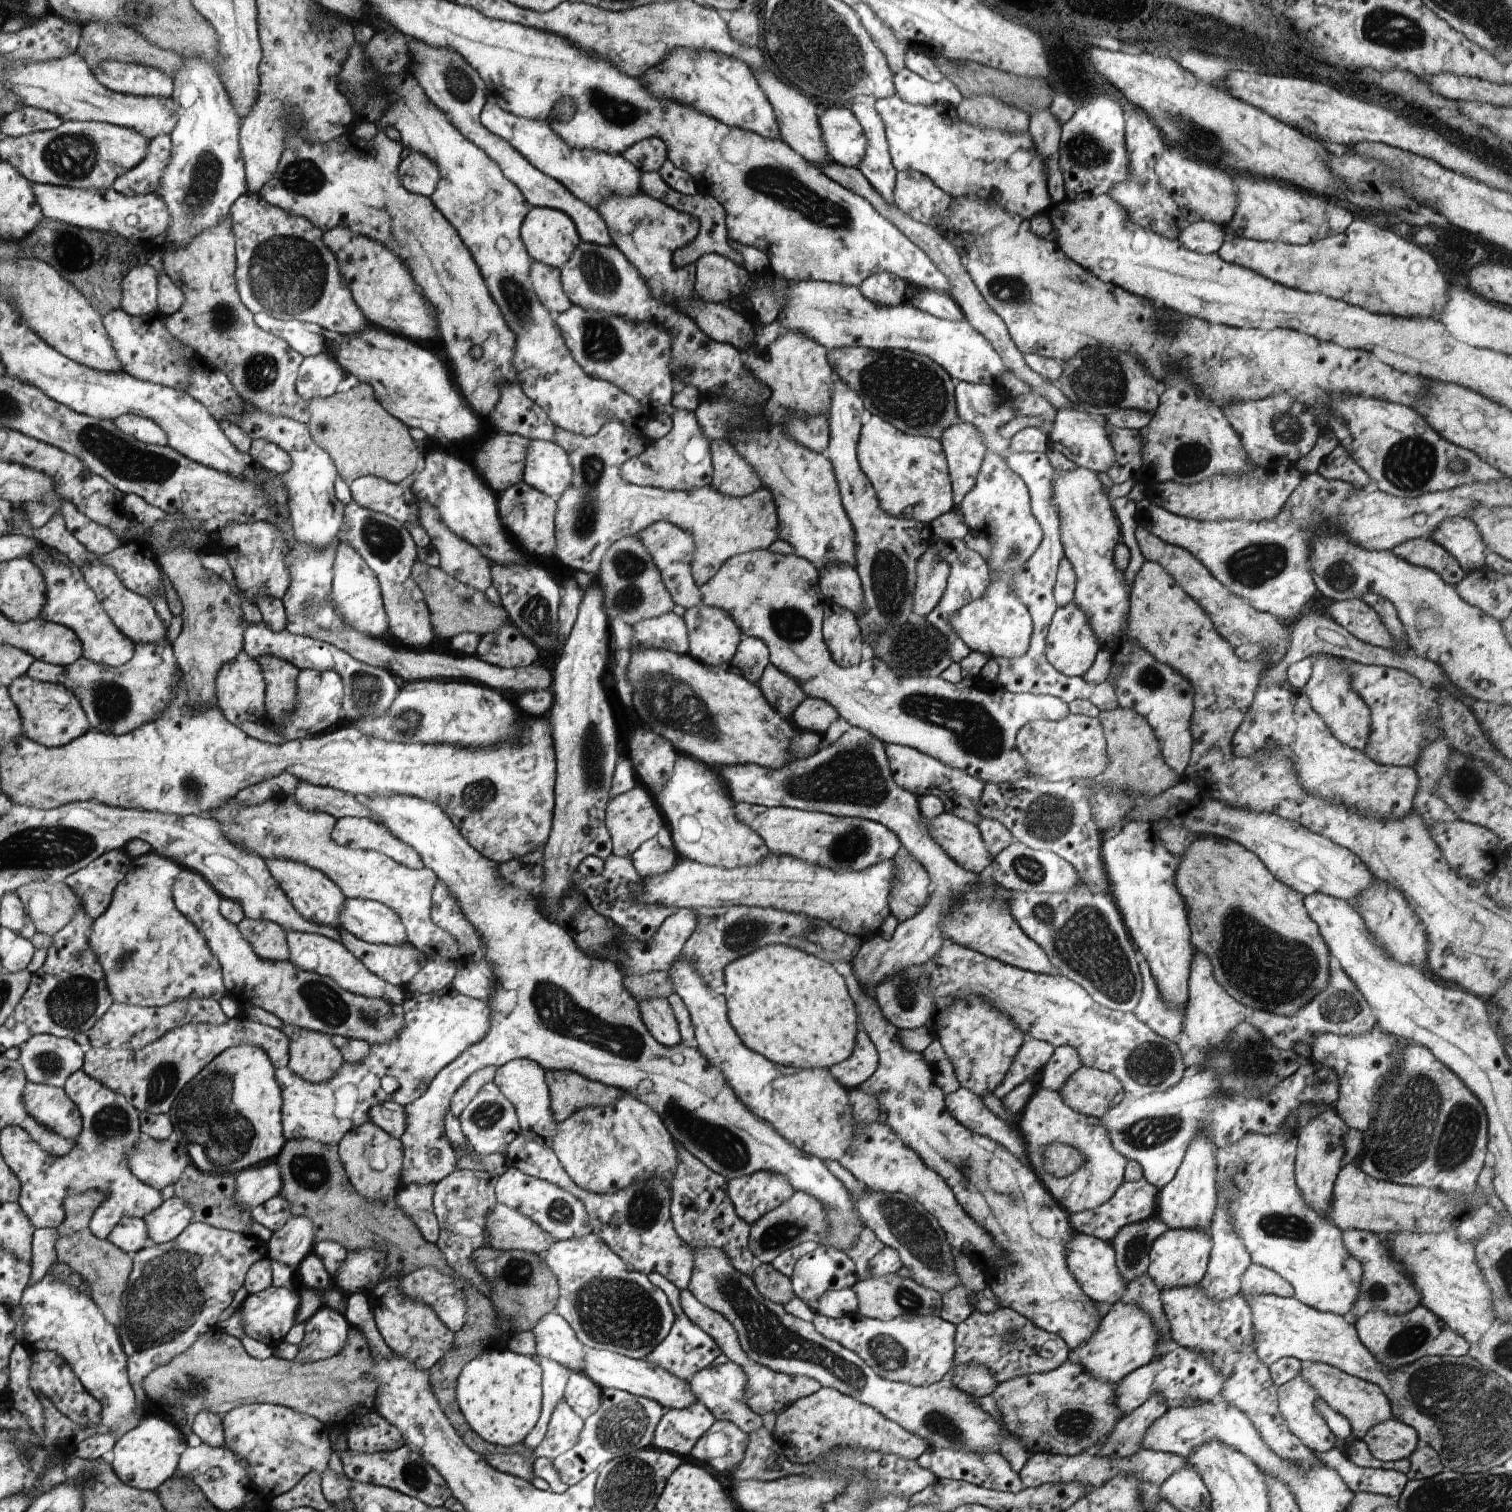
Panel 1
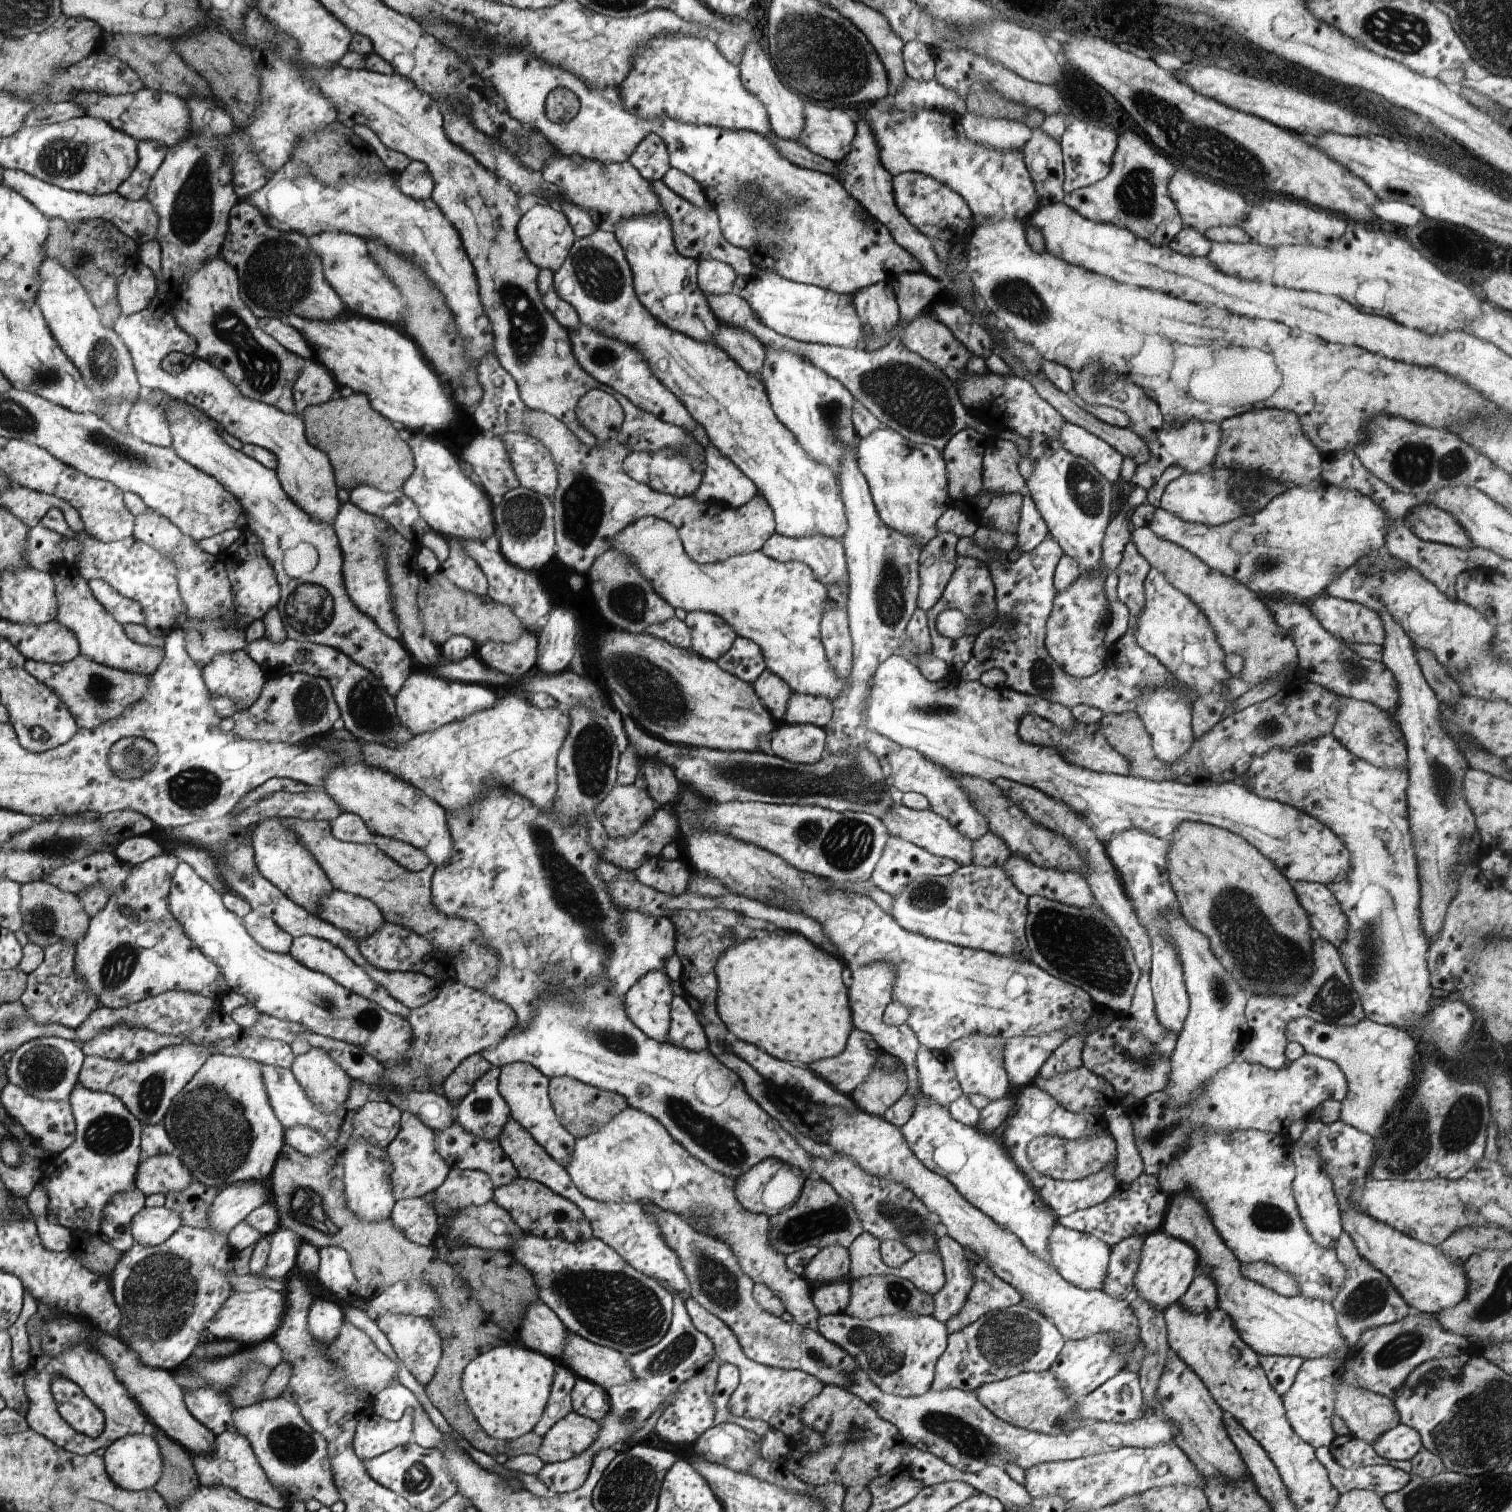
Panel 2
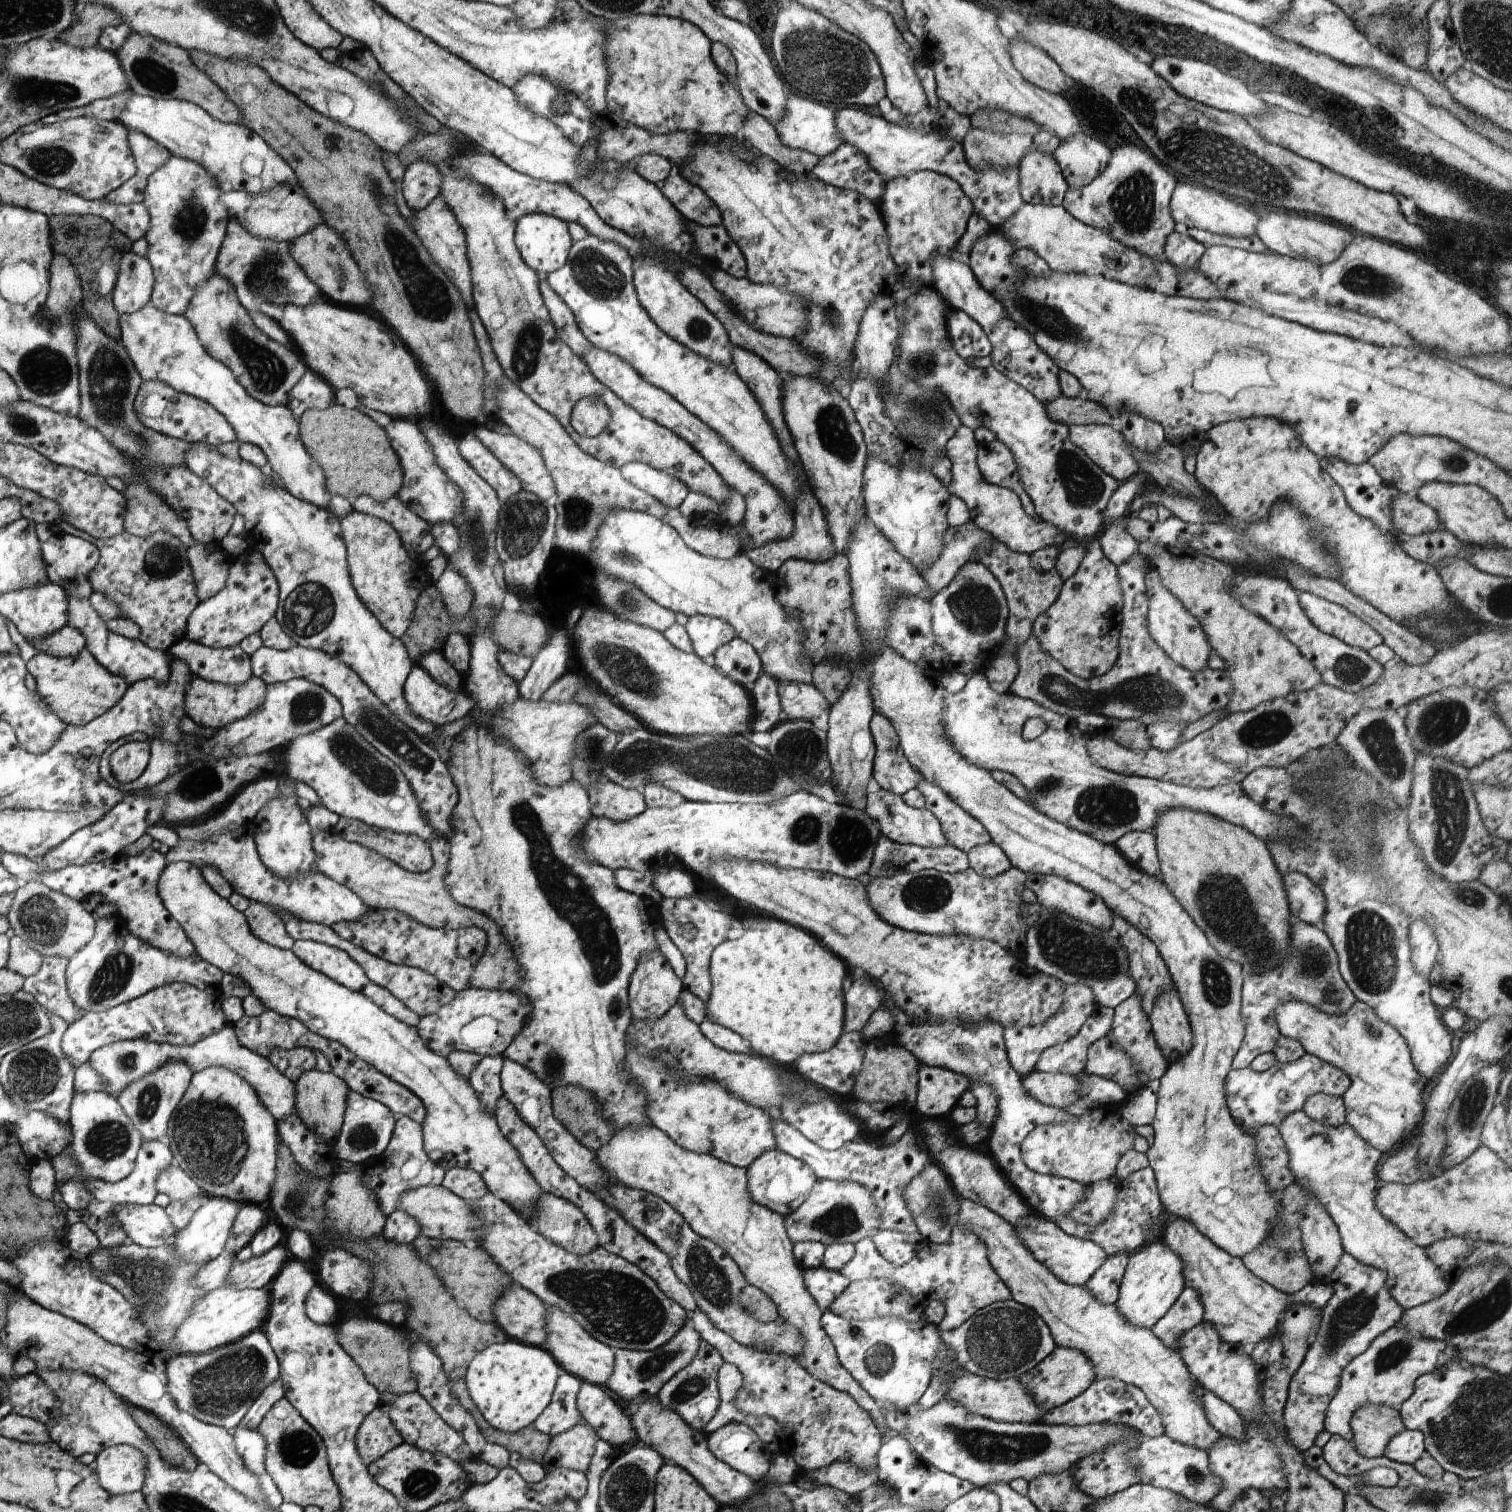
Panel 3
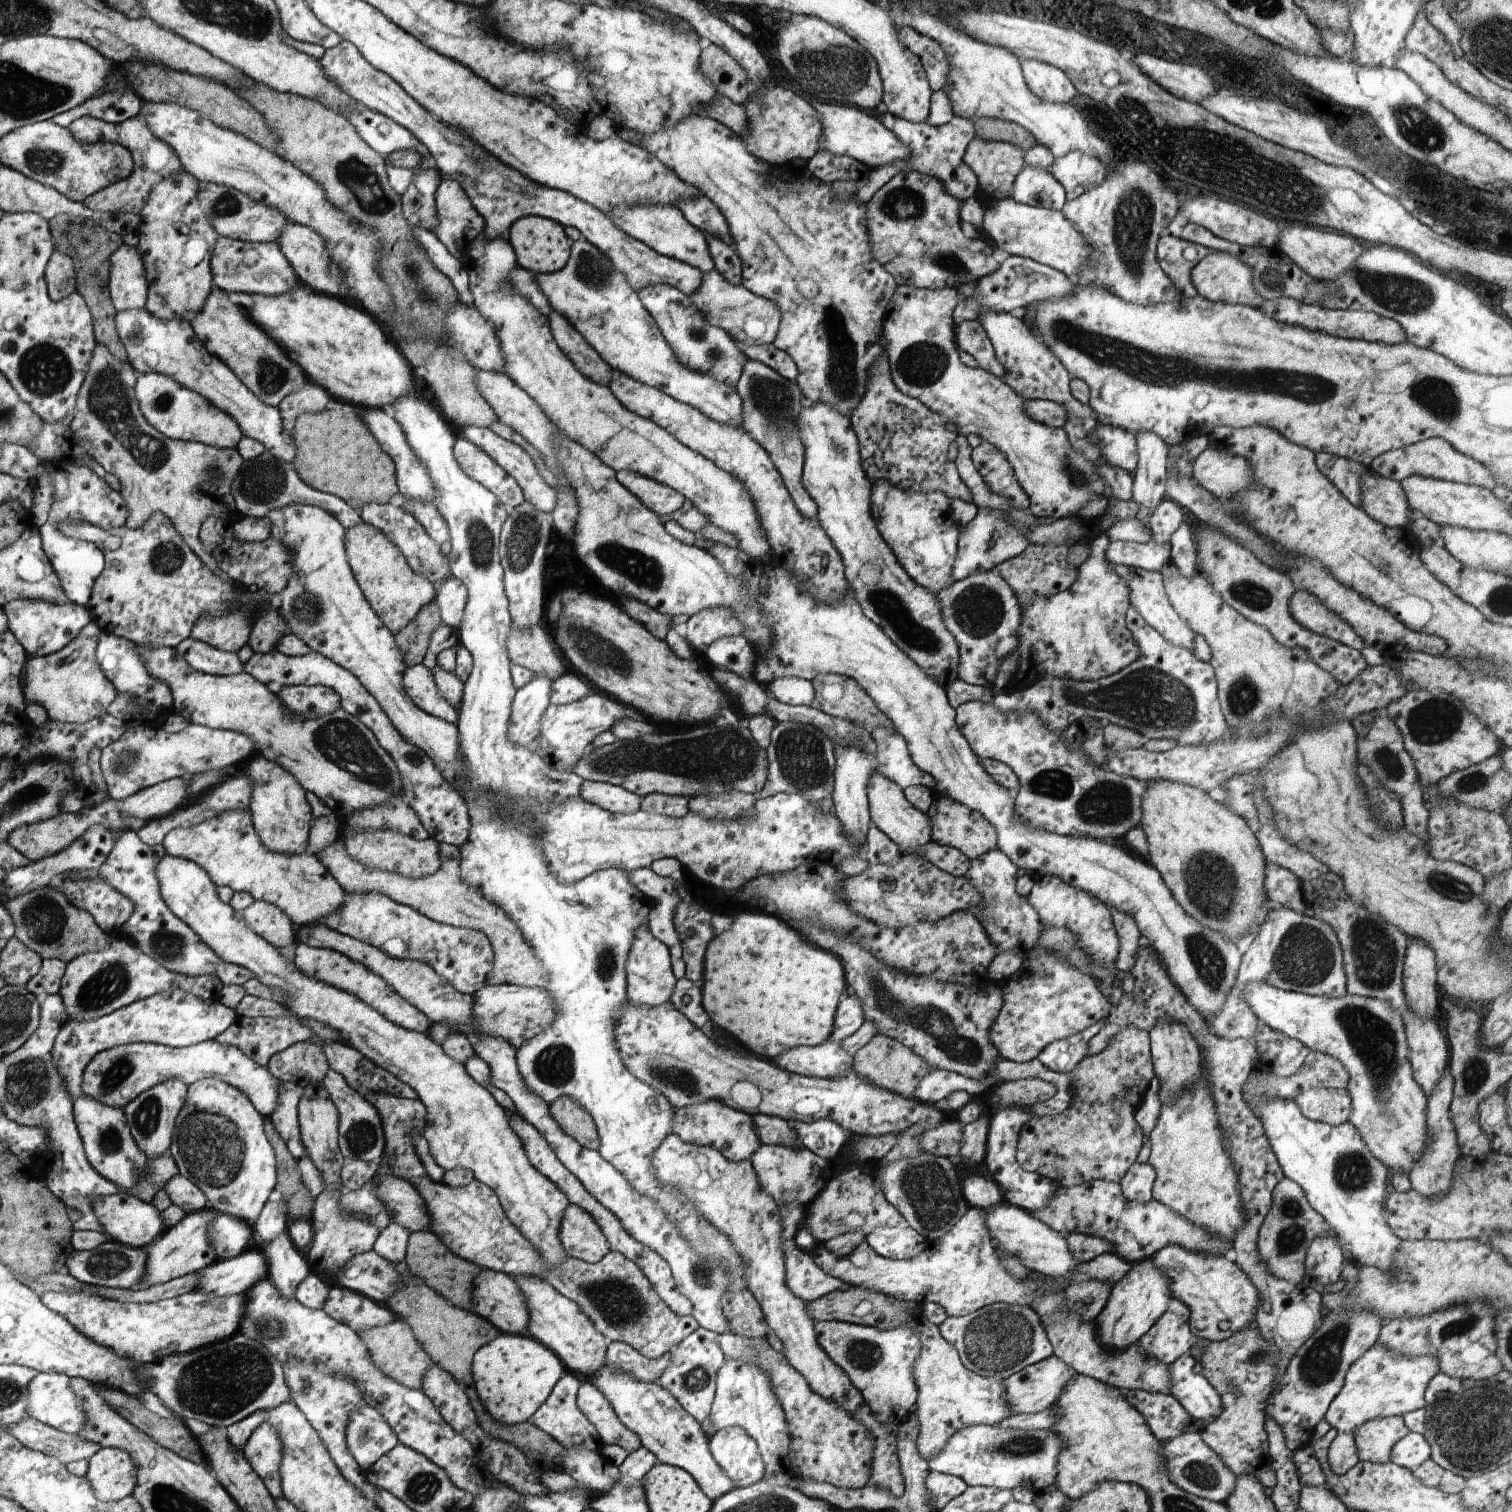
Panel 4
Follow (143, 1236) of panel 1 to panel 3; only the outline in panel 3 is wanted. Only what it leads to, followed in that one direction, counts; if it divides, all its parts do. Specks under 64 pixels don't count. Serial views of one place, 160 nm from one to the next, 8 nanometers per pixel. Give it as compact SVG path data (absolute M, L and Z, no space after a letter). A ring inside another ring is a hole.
M157 1139L156 1141L143 1141L139 1154L134 1162L134 1168L127 1177L120 1181L108 1183L107 1181L97 1179L85 1179L82 1185L85 1190L91 1195L88 1205L80 1211L68 1209L67 1224L83 1223L99 1241L100 1248L113 1248L119 1246L121 1243L127 1242L124 1230L118 1225L117 1220L113 1216L112 1210L117 1205L121 1206L123 1203L137 1203L140 1205L148 1205L154 1202L156 1198L157 1189L155 1181L161 1171L164 1171L169 1165L174 1164L172 1154L168 1149L167 1141L165 1139Z

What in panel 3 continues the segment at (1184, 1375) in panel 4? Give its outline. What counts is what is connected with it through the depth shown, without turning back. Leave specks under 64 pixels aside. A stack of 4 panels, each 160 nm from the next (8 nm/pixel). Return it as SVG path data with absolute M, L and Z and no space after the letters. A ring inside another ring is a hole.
M1201 1387L1197 1388L1195 1392L1199 1394L1199 1402L1204 1407L1205 1418L1209 1420L1209 1424L1221 1436L1227 1436L1233 1440L1243 1440L1245 1428L1243 1428L1243 1422L1237 1412L1229 1404L1225 1404L1217 1396L1213 1396L1211 1392L1203 1391Z

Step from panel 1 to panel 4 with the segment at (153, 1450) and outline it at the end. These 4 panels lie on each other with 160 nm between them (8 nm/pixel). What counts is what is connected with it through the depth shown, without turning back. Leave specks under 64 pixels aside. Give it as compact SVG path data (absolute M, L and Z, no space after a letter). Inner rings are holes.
M101 1447L88 1458L85 1478L101 1501L120 1501L136 1488L136 1465L123 1449Z

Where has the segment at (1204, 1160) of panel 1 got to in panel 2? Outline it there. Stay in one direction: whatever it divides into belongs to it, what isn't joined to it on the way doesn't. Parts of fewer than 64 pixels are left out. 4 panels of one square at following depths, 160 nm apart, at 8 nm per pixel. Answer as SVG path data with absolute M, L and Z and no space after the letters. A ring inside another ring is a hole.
M1183 1193L1170 1196L1160 1230L1193 1247L1198 1256L1198 1270L1207 1272L1214 1282L1216 1308L1229 1316L1239 1338L1253 1352L1258 1355L1299 1356L1303 1360L1331 1357L1343 1362L1346 1359L1349 1347L1338 1333L1331 1303L1301 1294L1284 1297L1245 1278L1240 1271L1240 1262L1225 1246L1206 1208L1198 1200Z

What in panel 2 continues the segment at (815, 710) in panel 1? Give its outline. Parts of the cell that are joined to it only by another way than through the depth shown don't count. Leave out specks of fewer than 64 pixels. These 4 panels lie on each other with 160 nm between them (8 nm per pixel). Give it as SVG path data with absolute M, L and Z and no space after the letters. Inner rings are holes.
M791 692L786 700L783 722L811 723L824 728L831 715L832 702L827 697Z

